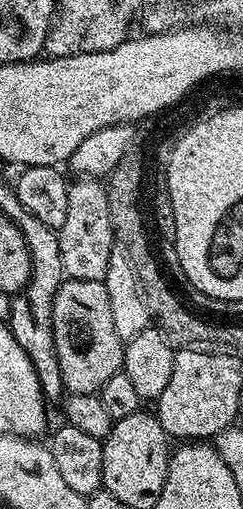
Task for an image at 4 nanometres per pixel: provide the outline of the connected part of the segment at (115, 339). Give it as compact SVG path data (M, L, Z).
M63 279L52 302L52 330L56 342L56 359L60 362L60 378L64 378L67 393L96 394L104 382L112 378L112 374L122 371L124 342L120 334L116 334L116 325L112 323L112 302L108 302L108 290L103 281Z

